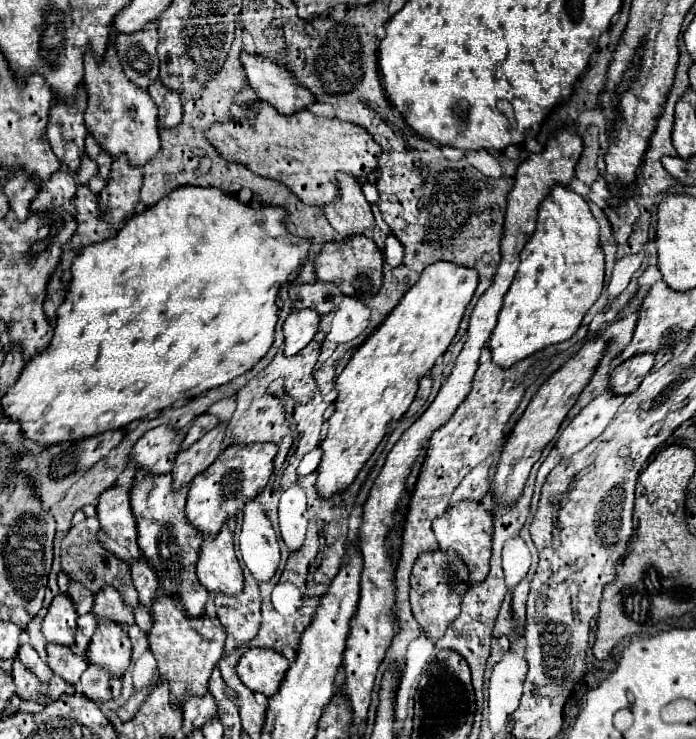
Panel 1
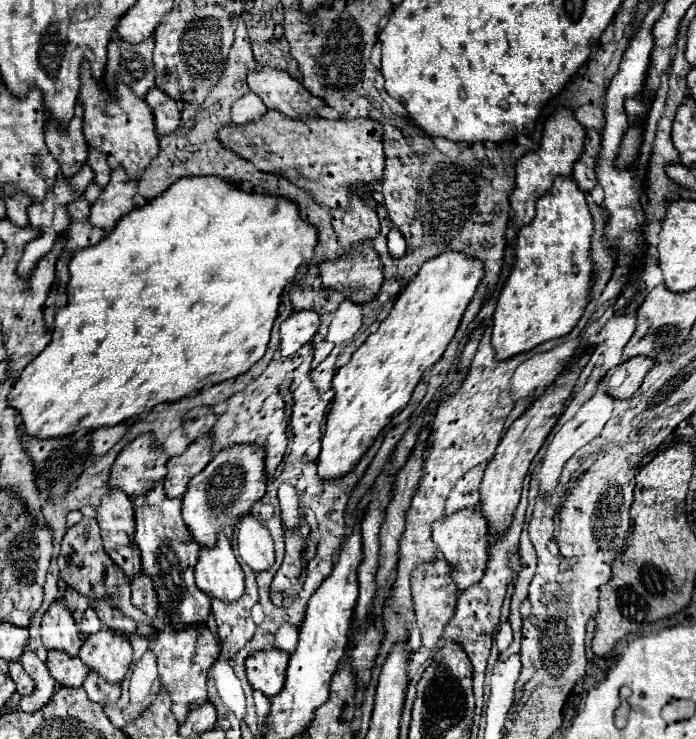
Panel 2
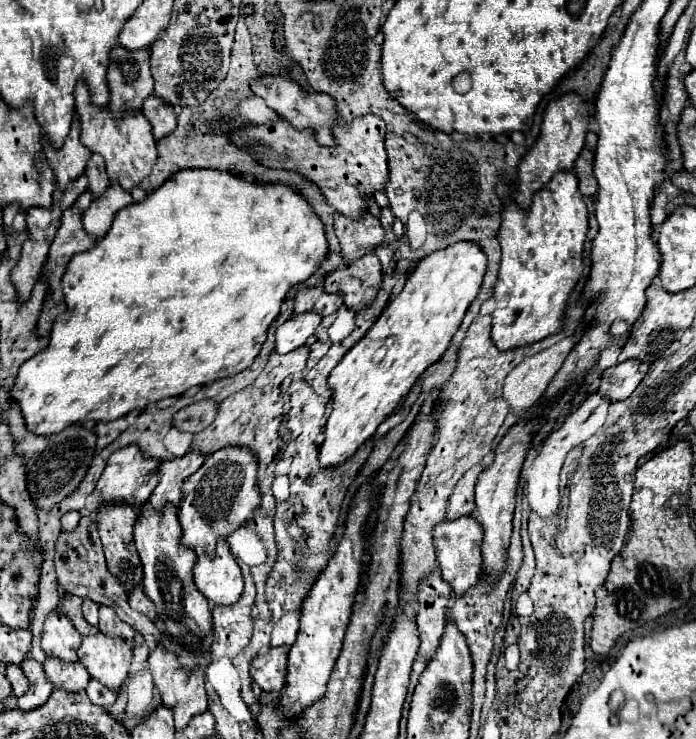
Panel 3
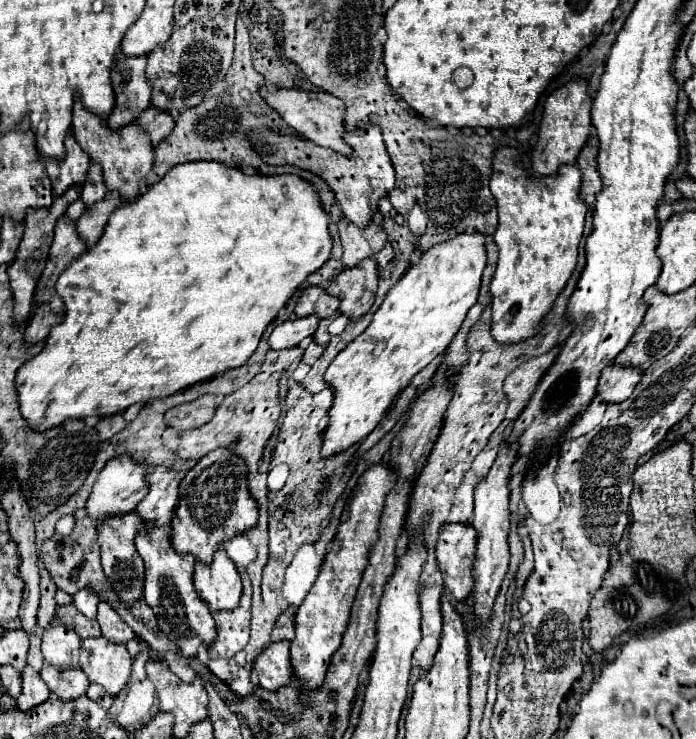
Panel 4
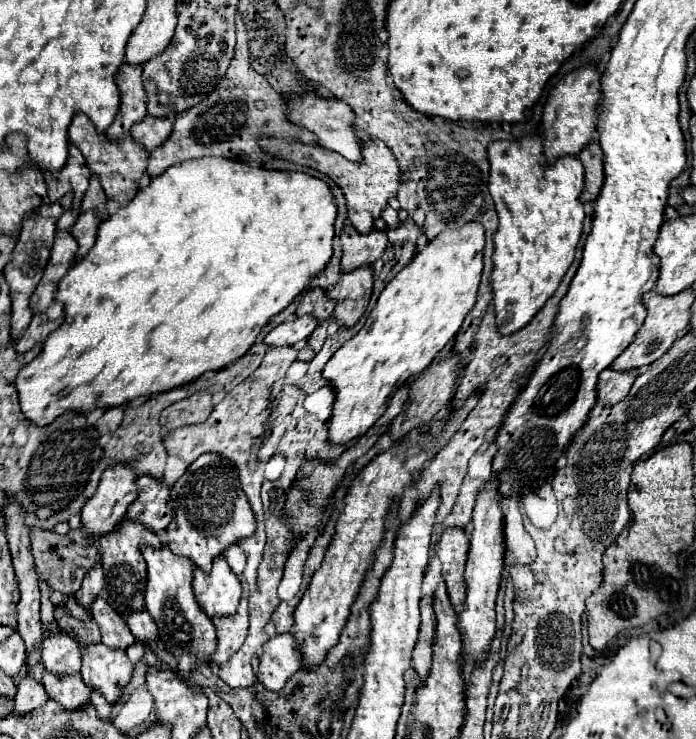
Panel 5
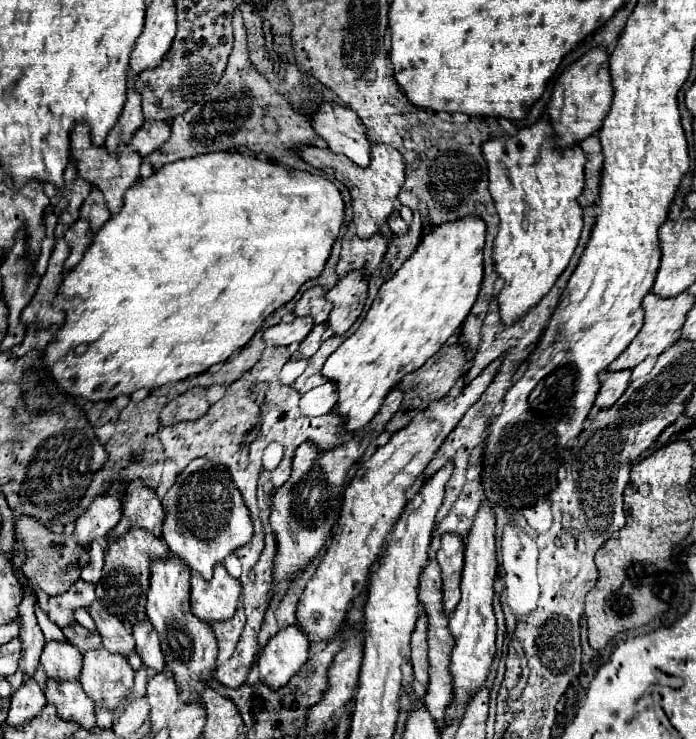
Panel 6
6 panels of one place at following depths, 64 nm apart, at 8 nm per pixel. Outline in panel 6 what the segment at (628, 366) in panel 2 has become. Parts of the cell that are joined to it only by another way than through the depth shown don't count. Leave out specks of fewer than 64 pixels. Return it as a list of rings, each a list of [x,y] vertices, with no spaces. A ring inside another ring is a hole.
[[[620,370],[620,372],[608,372],[610,376],[602,382],[600,392],[596,396],[596,406],[598,408],[608,408],[612,404],[616,404],[616,400],[626,392],[626,388],[630,386],[630,370]]]

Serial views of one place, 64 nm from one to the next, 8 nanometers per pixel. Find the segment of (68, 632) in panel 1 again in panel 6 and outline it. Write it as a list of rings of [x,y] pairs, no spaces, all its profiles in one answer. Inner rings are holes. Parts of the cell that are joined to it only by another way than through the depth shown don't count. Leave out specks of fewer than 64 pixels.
[[[46,642],[40,658],[48,678],[58,682],[62,680],[78,680],[82,668],[82,654],[68,642]]]

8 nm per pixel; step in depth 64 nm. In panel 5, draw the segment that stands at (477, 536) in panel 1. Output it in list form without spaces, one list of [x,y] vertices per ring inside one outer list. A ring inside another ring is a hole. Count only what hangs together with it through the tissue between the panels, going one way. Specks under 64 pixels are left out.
[[[446,528],[442,532],[436,554],[442,562],[442,576],[452,606],[460,606],[466,598],[464,566],[468,560],[468,550],[470,550],[470,538],[466,536],[464,528]]]

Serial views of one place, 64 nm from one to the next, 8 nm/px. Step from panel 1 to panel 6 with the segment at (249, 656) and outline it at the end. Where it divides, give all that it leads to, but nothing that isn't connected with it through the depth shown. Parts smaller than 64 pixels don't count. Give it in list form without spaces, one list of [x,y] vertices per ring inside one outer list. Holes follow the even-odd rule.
[[[298,626],[282,628],[258,658],[260,680],[270,688],[284,686],[290,676],[308,660],[308,638]]]

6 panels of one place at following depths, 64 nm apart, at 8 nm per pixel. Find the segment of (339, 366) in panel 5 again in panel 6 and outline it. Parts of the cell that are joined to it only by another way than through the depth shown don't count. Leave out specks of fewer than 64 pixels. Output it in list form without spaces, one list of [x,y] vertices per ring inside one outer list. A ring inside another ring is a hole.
[[[468,216],[468,220],[458,220],[456,224],[442,224],[440,228],[432,228],[422,238],[414,254],[402,264],[402,268],[382,284],[378,298],[370,306],[358,330],[346,342],[342,342],[340,348],[326,360],[322,374],[338,388],[336,412],[342,418],[342,426],[346,432],[362,430],[380,410],[384,396],[408,372],[418,370],[428,358],[432,358],[442,348],[442,344],[460,328],[460,324],[472,310],[482,284],[484,236],[486,224],[472,216]]]

